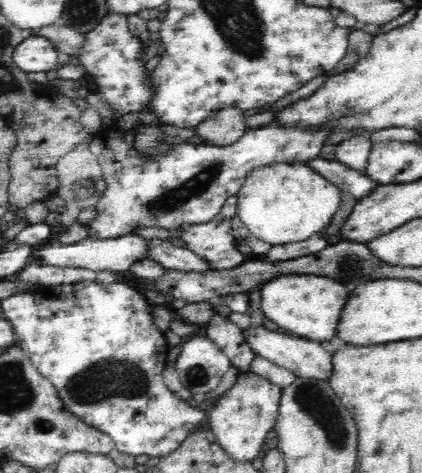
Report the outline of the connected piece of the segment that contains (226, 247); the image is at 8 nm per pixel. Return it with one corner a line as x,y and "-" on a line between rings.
236,194
228,197
220,212
209,221
192,222
192,224
182,224
180,228
180,240
184,240
190,248
190,252
197,258
202,258
205,266
214,267
214,270
233,269
240,266
249,256
240,253
236,249
238,242
234,238
233,229
231,228
232,218
237,215
237,196

